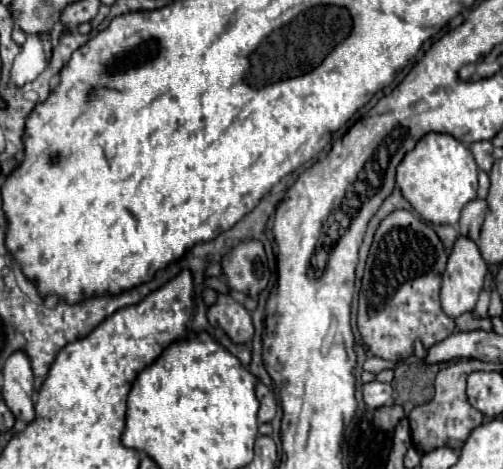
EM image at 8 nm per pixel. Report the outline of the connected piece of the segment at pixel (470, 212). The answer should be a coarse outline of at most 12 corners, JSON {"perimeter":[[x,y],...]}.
{"perimeter":[[473,199],[461,211],[459,235],[477,241],[487,203]]}

